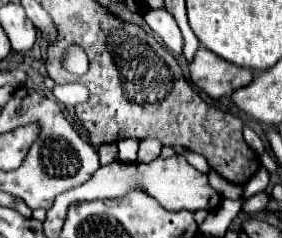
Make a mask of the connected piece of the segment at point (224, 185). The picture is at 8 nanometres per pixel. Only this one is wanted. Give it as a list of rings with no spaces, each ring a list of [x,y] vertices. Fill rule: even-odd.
[[[210,170],[208,178],[210,178],[210,186],[212,186],[222,198],[230,198],[230,200],[240,200],[240,198],[242,198],[242,186],[228,182],[226,178],[222,178],[222,176],[220,176],[218,172],[214,172],[214,170]]]

